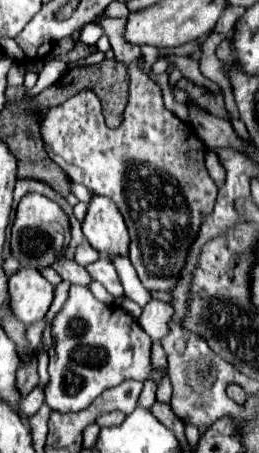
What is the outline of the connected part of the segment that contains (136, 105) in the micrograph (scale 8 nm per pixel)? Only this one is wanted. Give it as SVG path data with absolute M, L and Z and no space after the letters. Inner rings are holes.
M100 18L98 24L110 38L114 60L122 62L130 72L130 100L124 112L124 122L116 130L110 130L105 124L100 99L92 90L86 90L74 94L62 104L46 108L46 114L40 114L38 120L40 136L48 156L66 172L72 182L84 184L94 194L108 196L116 202L130 232L130 262L138 272L142 286L148 290L170 290L180 278L178 272L184 266L188 246L198 236L202 220L214 210L218 188L204 164L204 140L164 106L160 86L144 72L144 56L140 48L124 42L126 20ZM142 166L152 168L152 176L148 178L150 184L142 182Z

